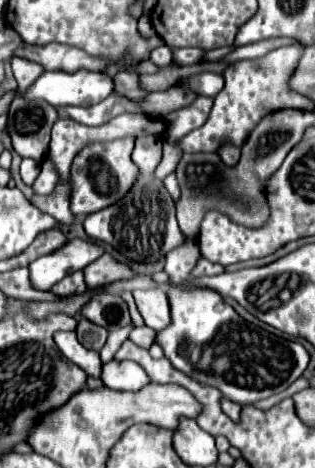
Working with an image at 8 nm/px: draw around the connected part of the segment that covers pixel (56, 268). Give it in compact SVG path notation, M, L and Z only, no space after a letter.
M75 238L69 240L59 252L39 256L29 264L29 276L35 290L49 290L53 284L63 280L69 272L83 270L87 264L97 260L103 248L90 240Z

